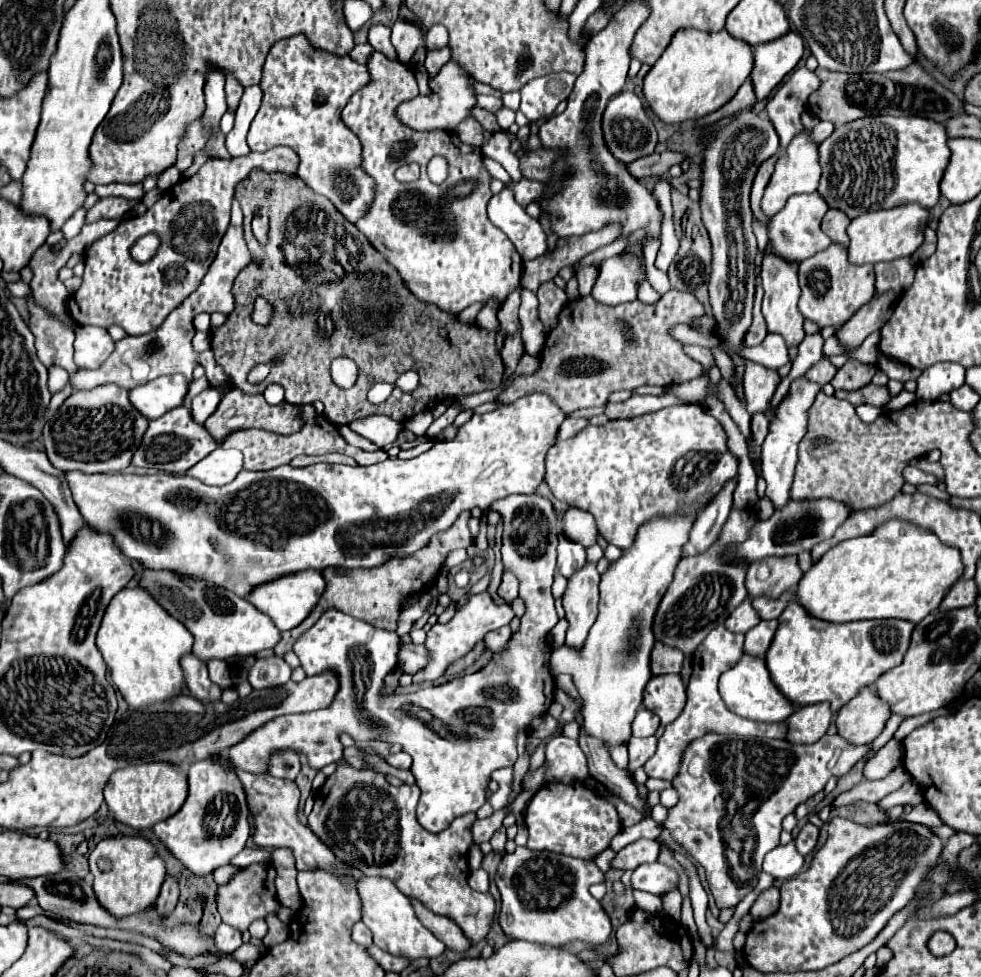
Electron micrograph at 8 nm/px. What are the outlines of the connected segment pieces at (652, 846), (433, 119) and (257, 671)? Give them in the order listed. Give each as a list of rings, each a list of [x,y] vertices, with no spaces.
[[[637,840],[629,846],[625,846],[617,856],[615,860],[611,862],[613,868],[621,868],[621,870],[635,870],[639,864],[645,864],[645,862],[655,862],[657,856],[659,856],[659,842],[657,840]]]
[[[449,60],[431,80],[429,95],[418,95],[399,106],[399,116],[413,130],[453,130],[459,122],[471,116],[471,110],[477,106],[475,90],[471,86],[469,74],[453,60]]]
[[[277,656],[257,660],[253,664],[253,668],[249,670],[249,682],[255,690],[283,686],[283,684],[289,682],[289,678],[291,678],[289,664],[283,658],[277,658]]]

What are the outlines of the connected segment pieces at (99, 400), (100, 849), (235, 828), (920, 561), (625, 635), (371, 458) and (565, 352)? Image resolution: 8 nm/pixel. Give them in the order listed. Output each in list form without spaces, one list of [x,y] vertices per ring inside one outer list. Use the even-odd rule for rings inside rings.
[[[115,384],[73,392],[45,424],[43,444],[51,464],[61,472],[121,472],[131,464],[149,420],[129,402],[129,392]]]
[[[111,836],[97,844],[97,848],[89,856],[89,866],[95,876],[93,888],[99,898],[99,902],[115,916],[131,916],[137,914],[149,906],[155,904],[157,894],[161,890],[161,884],[165,880],[167,868],[165,862],[157,856],[155,846],[145,836]],[[105,856],[113,862],[111,872],[101,872],[97,868],[97,858]]]
[[[201,760],[189,768],[189,796],[185,804],[169,820],[153,826],[153,832],[195,876],[207,876],[215,868],[229,864],[245,848],[251,834],[247,820],[249,808],[235,772],[227,772],[215,760]]]
[[[887,520],[867,536],[837,544],[813,564],[799,582],[797,600],[813,616],[829,622],[901,618],[919,624],[939,608],[963,568],[959,548],[943,544],[931,530],[905,520]]]
[[[673,516],[673,518],[657,518],[657,522],[649,522],[649,526],[643,526],[637,532],[637,544],[633,550],[623,550],[623,556],[609,566],[609,570],[601,576],[601,602],[599,602],[599,616],[593,624],[589,638],[581,652],[559,648],[553,650],[549,666],[553,676],[567,672],[573,676],[573,682],[585,702],[583,706],[583,718],[585,718],[585,730],[587,734],[595,734],[597,738],[603,738],[611,750],[611,758],[617,764],[617,768],[627,770],[629,758],[627,758],[627,742],[631,738],[631,722],[643,702],[643,688],[651,678],[649,670],[649,654],[655,644],[653,638],[653,614],[657,612],[657,602],[661,602],[661,594],[665,594],[669,582],[673,580],[673,570],[677,568],[681,560],[681,546],[689,540],[689,530],[693,528],[695,518]]]
[[[305,404],[303,406],[303,420],[305,420],[305,426],[297,432],[297,434],[289,434],[289,436],[279,436],[275,432],[265,432],[265,430],[257,430],[257,428],[249,428],[249,430],[237,430],[237,432],[231,432],[223,442],[221,446],[225,448],[237,448],[243,452],[245,456],[245,464],[243,468],[245,470],[271,470],[271,468],[277,468],[281,464],[289,464],[295,456],[299,454],[329,454],[329,452],[339,452],[339,454],[347,454],[351,456],[357,464],[361,466],[371,466],[371,464],[377,464],[388,458],[388,454],[383,449],[379,449],[374,452],[365,452],[365,450],[359,450],[359,448],[353,448],[349,446],[337,432],[337,428],[325,420],[323,416],[319,416],[315,412],[315,408],[311,404]]]
[[[677,290],[663,294],[655,306],[645,306],[641,302],[607,306],[595,302],[591,294],[571,300],[545,338],[537,372],[517,376],[511,386],[497,396],[497,402],[511,404],[527,392],[541,390],[569,414],[581,408],[603,406],[607,404],[609,394],[617,390],[633,390],[639,386],[667,387],[699,378],[703,366],[683,352],[683,342],[671,336],[671,328],[675,324],[691,326],[691,322],[703,314],[703,304],[691,292]]]

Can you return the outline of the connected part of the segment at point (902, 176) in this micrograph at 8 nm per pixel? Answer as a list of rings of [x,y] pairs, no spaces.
[[[869,116],[837,126],[837,130],[819,144],[819,158],[823,168],[819,194],[831,208],[839,208],[849,218],[857,218],[865,212],[895,208],[909,202],[919,202],[925,208],[933,208],[941,198],[939,182],[949,166],[951,150],[947,146],[945,126],[939,122],[913,116]]]

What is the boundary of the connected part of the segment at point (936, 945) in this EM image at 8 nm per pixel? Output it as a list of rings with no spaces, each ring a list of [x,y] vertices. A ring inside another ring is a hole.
[[[937,932],[931,936],[929,940],[929,950],[933,954],[941,954],[941,952],[953,952],[955,950],[955,940],[949,932]]]

